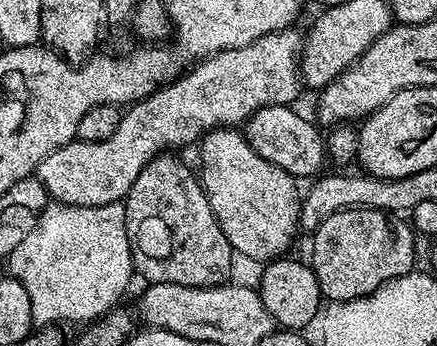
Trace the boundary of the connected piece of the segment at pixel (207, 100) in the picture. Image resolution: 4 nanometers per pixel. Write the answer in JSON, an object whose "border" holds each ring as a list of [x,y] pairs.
{"border":[[[294,27],[286,28],[280,32],[273,34],[265,34],[261,38],[254,40],[249,46],[241,46],[233,50],[225,50],[224,52],[216,52],[214,56],[208,56],[205,60],[200,60],[190,70],[184,71],[183,75],[177,80],[158,88],[153,94],[149,94],[144,100],[136,100],[120,115],[117,130],[113,130],[113,134],[109,134],[109,138],[105,138],[101,142],[85,142],[81,139],[74,139],[70,144],[61,146],[57,150],[53,150],[53,154],[45,157],[37,169],[37,178],[45,186],[48,197],[56,204],[68,204],[69,206],[105,206],[106,204],[117,204],[126,200],[129,190],[133,186],[133,182],[137,182],[137,174],[141,174],[141,170],[145,165],[153,159],[154,156],[166,153],[168,150],[179,150],[182,144],[194,145],[203,139],[208,132],[215,128],[224,126],[239,126],[247,121],[257,110],[261,110],[265,106],[273,106],[274,104],[294,105],[295,99],[299,96],[299,88],[301,89],[301,57],[303,54],[303,37],[302,31],[295,32]]]}

